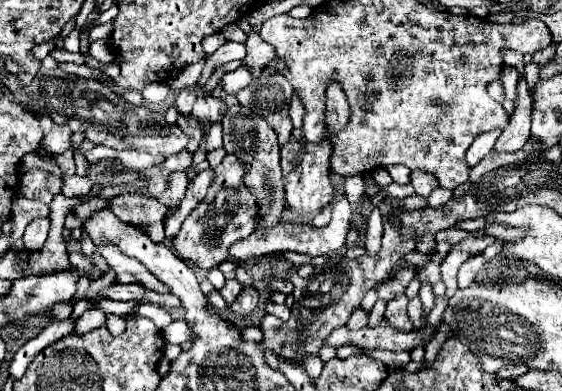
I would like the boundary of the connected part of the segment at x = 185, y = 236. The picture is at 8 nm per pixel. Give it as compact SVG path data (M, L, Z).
M229 153L213 171L215 171L215 179L205 199L191 211L191 215L181 225L181 231L173 239L173 245L181 251L181 255L185 259L195 261L203 269L213 269L221 261L225 261L229 245L249 237L259 223L257 199L243 183L245 163Z

